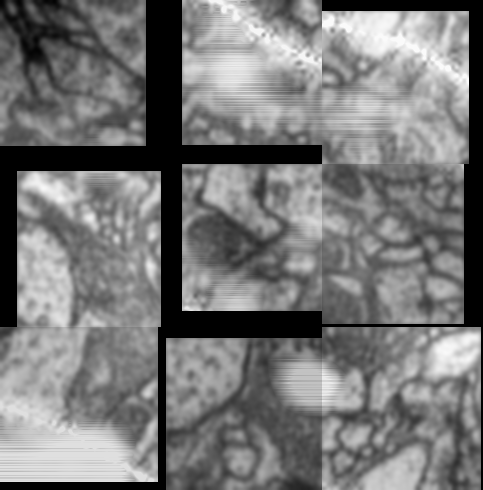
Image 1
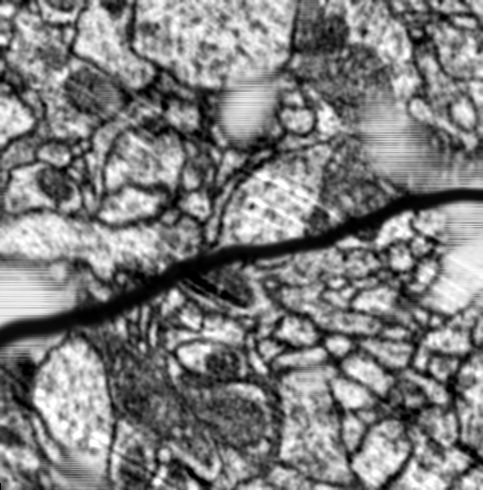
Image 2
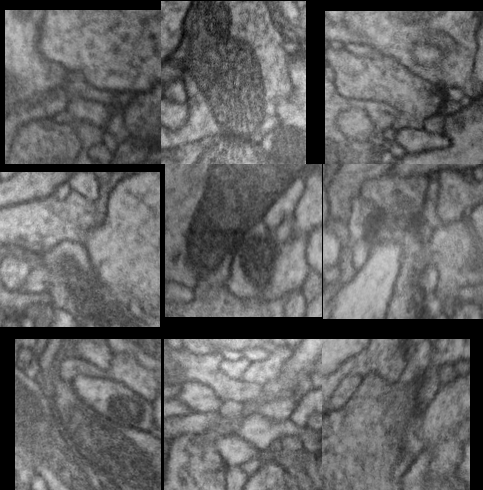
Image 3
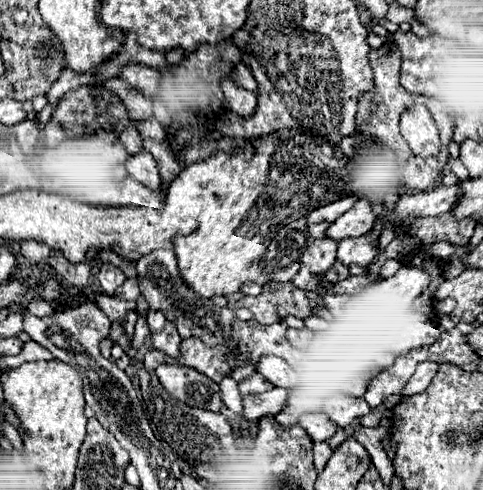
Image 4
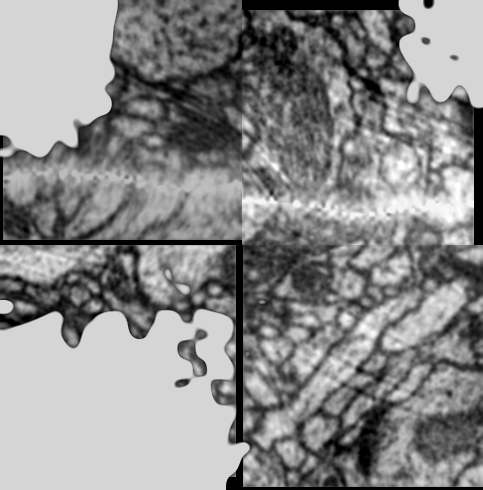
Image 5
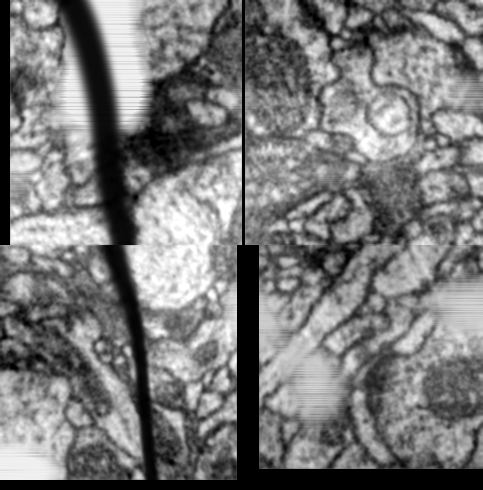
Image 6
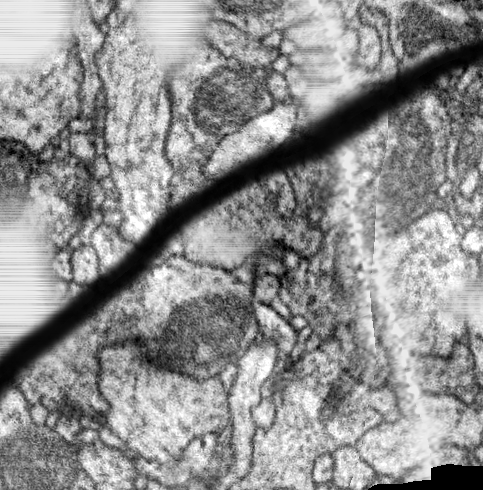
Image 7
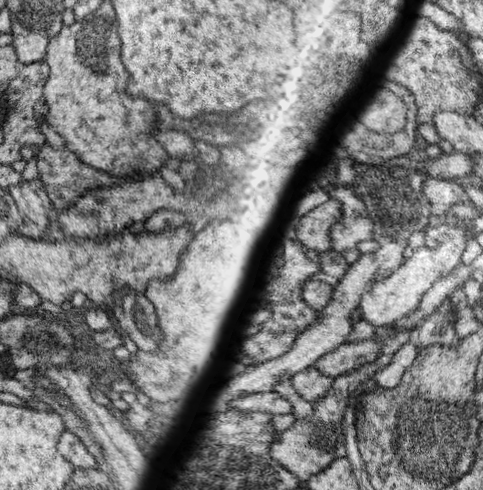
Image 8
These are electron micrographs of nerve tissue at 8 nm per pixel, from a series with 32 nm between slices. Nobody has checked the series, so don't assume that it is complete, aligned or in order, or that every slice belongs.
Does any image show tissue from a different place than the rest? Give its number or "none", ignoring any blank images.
7

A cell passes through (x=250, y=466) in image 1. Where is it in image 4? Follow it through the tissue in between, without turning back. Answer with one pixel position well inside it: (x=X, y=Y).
(x=244, y=104)

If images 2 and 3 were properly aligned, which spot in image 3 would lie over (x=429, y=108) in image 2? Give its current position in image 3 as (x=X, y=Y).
(x=299, y=112)

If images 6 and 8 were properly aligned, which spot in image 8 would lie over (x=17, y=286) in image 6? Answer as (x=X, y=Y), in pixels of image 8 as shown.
(x=16, y=327)

